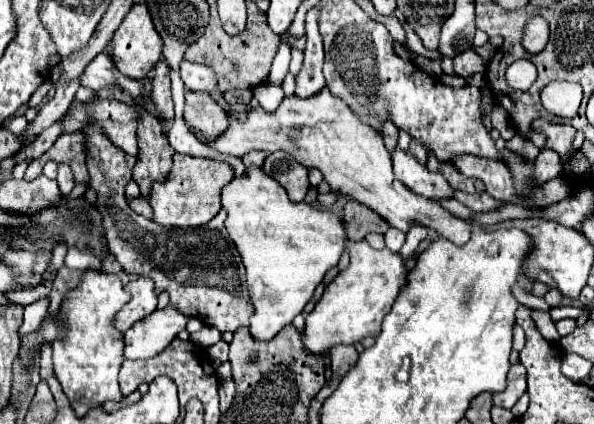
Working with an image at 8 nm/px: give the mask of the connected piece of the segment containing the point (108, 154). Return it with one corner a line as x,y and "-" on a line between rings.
86,126
82,130
86,136
86,166
90,174
90,188
98,194
96,208
102,214
104,222
104,234
110,246
110,252
122,266
126,274
134,276
148,276
154,282
156,294
168,292
170,294
170,306
180,310
184,316
194,316
206,324
214,326
218,330
238,330
240,326
248,326
250,316
252,316
252,302
246,294
244,286
244,266
240,262
240,254
236,254
236,248
232,246
232,240
226,234
224,228
224,218
226,212
220,210
208,224
196,226
196,228
176,228
176,226
162,226
152,220
146,220
144,216
136,214
134,210
128,208
128,202
124,198
124,188
132,180
132,168
136,164
136,156
130,156
122,152
118,146
114,146
108,136
98,128
98,126

